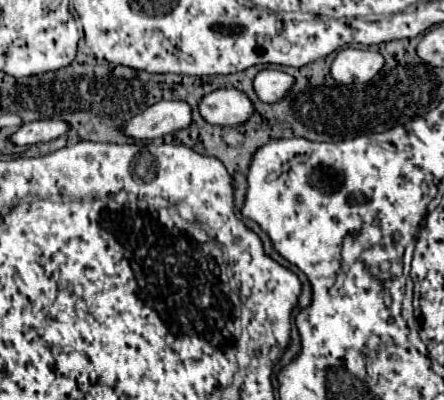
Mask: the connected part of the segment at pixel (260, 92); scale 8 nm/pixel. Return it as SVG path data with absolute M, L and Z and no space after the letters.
M271 68L261 70L253 82L255 92L263 102L281 102L287 96L287 92L293 88L293 84L295 78L291 74Z

